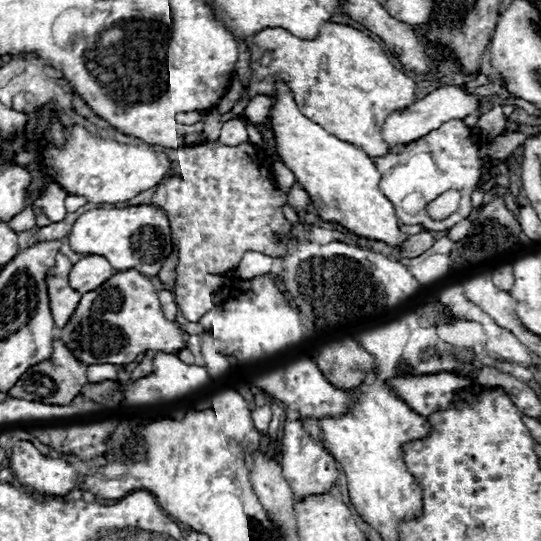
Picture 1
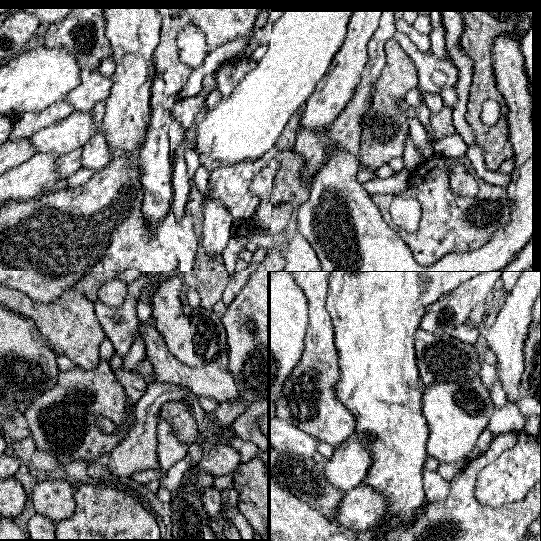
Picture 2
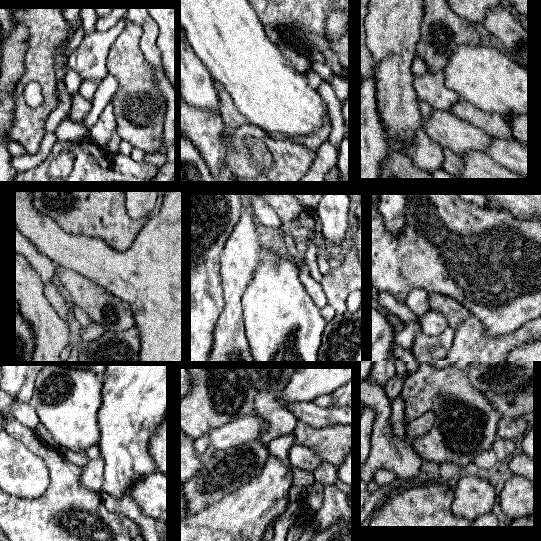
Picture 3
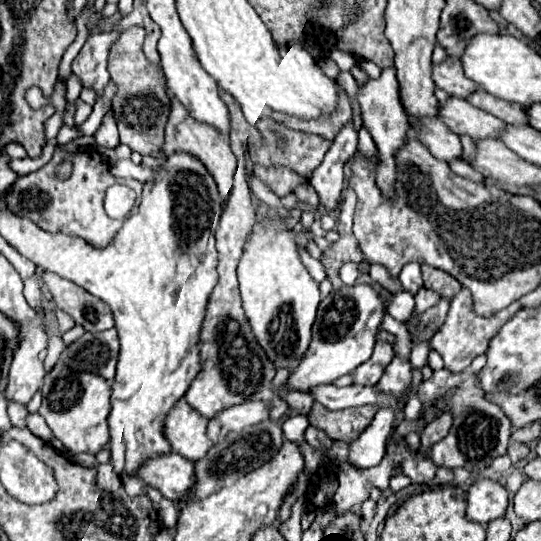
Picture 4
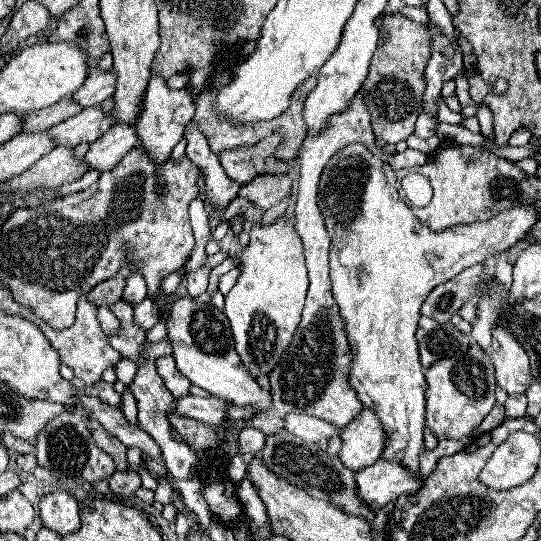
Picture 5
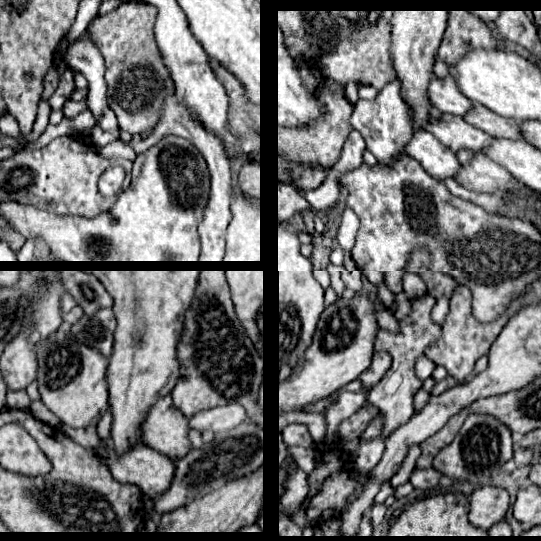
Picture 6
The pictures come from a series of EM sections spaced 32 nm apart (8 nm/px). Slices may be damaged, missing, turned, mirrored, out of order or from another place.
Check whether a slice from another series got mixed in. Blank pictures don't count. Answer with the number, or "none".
1

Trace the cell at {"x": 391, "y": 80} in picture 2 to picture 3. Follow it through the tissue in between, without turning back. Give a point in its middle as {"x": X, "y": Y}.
{"x": 140, "y": 108}

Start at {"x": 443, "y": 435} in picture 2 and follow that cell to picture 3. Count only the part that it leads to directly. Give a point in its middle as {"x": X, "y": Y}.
{"x": 67, "y": 401}

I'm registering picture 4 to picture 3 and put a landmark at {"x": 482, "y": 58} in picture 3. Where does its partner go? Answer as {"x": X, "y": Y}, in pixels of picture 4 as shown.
{"x": 501, "y": 48}

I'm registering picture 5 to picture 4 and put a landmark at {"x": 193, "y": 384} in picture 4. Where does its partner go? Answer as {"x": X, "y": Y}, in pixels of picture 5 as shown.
{"x": 352, "y": 396}

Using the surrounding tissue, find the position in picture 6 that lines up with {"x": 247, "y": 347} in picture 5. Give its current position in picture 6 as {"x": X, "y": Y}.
{"x": 301, "y": 342}

